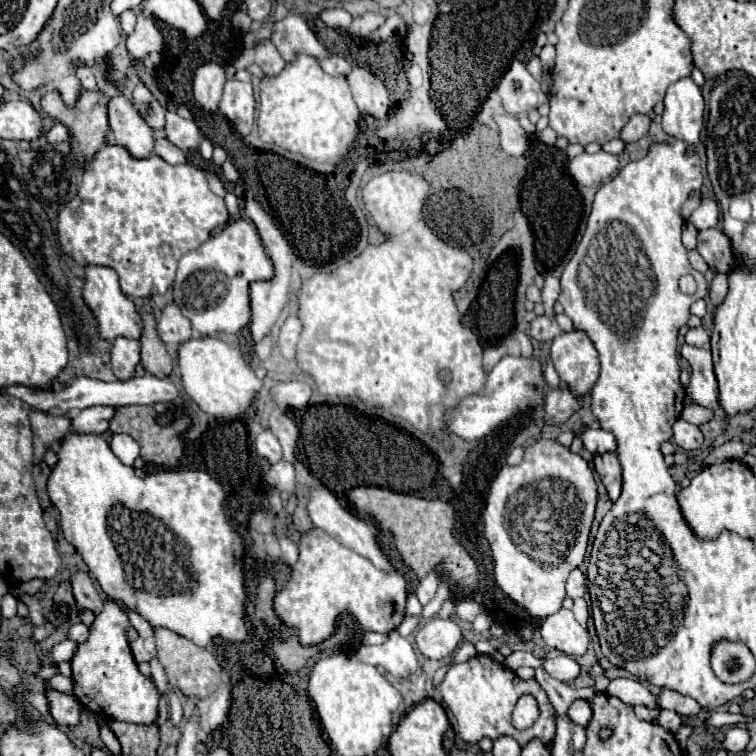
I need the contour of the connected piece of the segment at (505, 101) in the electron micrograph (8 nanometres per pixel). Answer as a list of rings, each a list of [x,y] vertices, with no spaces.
[[[514,60],[496,84],[496,92],[502,98],[502,108],[512,114],[522,114],[538,108],[546,102],[546,94],[540,90],[540,82],[528,74],[528,68]]]

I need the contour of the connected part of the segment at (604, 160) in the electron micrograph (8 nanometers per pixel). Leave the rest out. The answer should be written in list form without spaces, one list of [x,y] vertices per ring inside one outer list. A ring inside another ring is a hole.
[[[600,150],[596,154],[578,154],[570,160],[568,172],[574,178],[577,188],[593,188],[606,182],[618,168],[618,158]]]

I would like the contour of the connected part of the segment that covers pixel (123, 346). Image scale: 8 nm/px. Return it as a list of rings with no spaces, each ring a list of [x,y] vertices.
[[[116,338],[112,348],[112,370],[120,382],[134,376],[134,368],[140,362],[140,344],[128,338]]]

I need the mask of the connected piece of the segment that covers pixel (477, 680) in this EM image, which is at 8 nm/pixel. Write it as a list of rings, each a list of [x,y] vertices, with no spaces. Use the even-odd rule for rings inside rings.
[[[476,654],[474,658],[470,658],[466,662],[450,664],[444,680],[436,688],[438,688],[444,704],[452,710],[452,714],[458,722],[460,734],[466,742],[478,742],[484,736],[490,736],[492,740],[496,740],[498,736],[506,734],[506,736],[516,738],[524,746],[530,738],[540,738],[544,744],[550,744],[554,738],[554,708],[550,706],[546,692],[540,688],[540,684],[536,680],[524,682],[512,670],[506,670],[498,664],[494,666],[494,662],[490,664],[486,654]],[[524,694],[536,696],[540,716],[528,730],[516,730],[512,726],[512,712],[514,712],[518,698]]]

